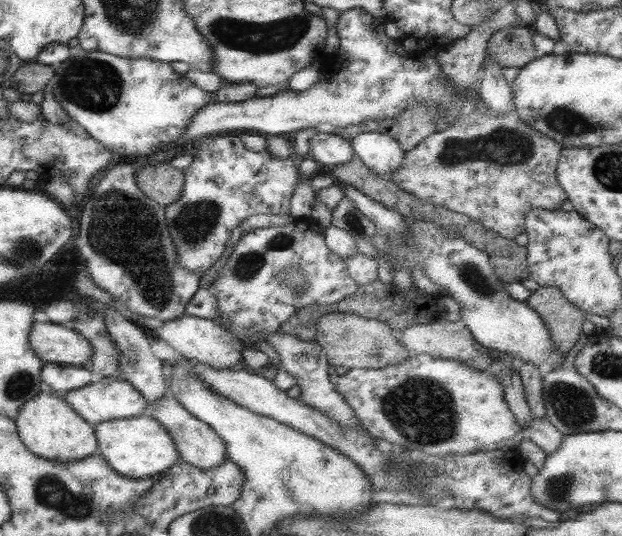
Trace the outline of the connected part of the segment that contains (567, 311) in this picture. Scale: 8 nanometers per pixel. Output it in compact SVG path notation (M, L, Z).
M538 287L524 303L530 305L544 321L554 349L566 355L582 333L580 327L586 321L584 311L566 301L562 291L556 287Z

